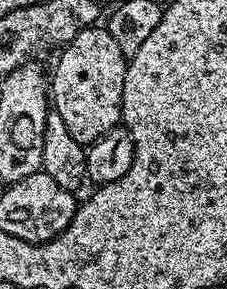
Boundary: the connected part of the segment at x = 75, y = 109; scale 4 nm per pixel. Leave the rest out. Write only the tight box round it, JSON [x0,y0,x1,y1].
[51,25,127,145]

